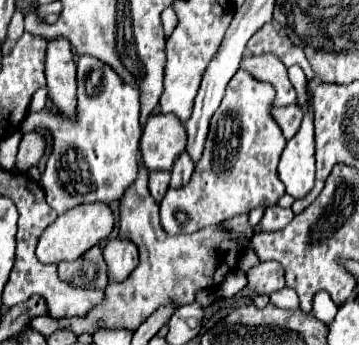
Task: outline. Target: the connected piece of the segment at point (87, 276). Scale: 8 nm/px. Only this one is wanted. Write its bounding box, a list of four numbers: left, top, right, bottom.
[58,246,108,290]

